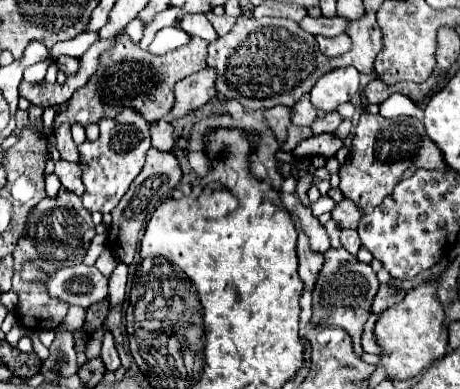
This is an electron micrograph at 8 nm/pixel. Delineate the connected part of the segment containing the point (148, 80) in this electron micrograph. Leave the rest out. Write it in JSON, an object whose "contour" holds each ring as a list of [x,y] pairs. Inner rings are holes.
{"contour":[[[123,35],[113,49],[105,51],[99,59],[99,69],[97,73],[87,81],[85,87],[77,89],[73,97],[67,101],[67,109],[57,115],[55,127],[59,123],[81,123],[81,125],[91,125],[97,123],[101,117],[117,117],[121,113],[121,107],[133,105],[147,117],[147,121],[157,121],[165,117],[175,103],[173,87],[179,79],[187,77],[189,73],[201,71],[207,63],[207,41],[199,37],[191,37],[191,41],[167,55],[155,56],[147,51],[142,51],[139,43],[133,43],[127,35]],[[131,61],[139,62],[143,67],[153,68],[153,71],[131,71]],[[143,77],[143,83],[141,83]]]}

